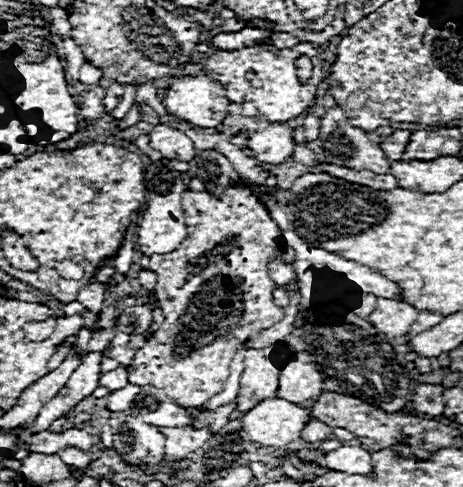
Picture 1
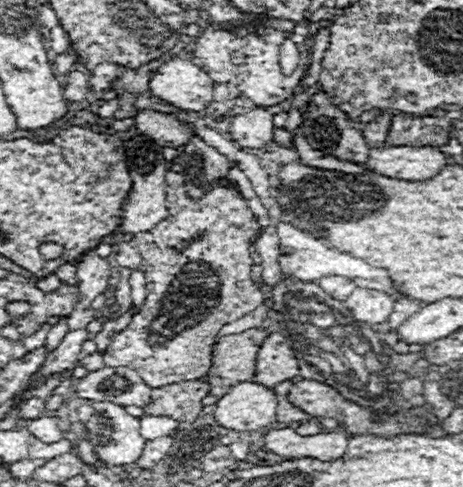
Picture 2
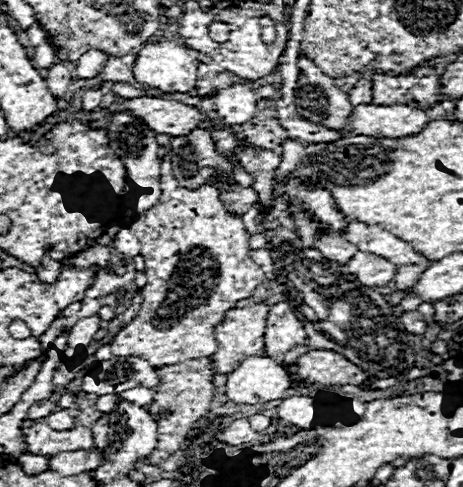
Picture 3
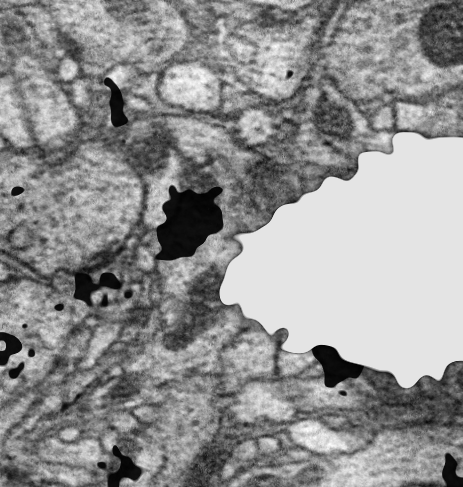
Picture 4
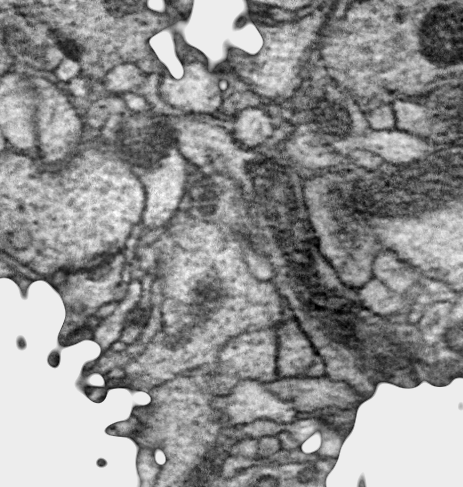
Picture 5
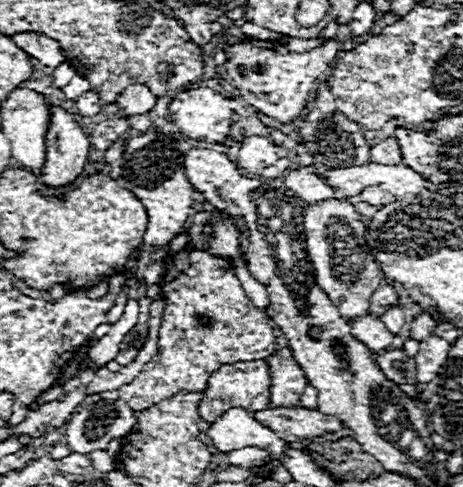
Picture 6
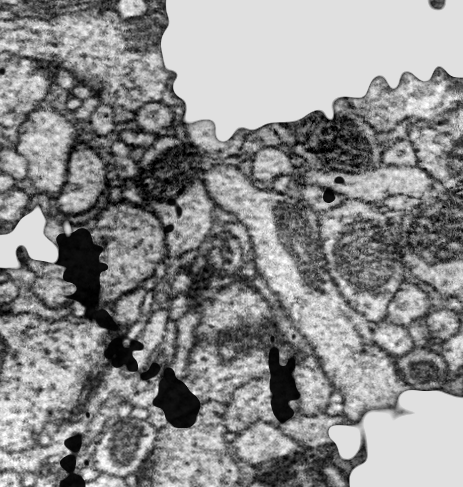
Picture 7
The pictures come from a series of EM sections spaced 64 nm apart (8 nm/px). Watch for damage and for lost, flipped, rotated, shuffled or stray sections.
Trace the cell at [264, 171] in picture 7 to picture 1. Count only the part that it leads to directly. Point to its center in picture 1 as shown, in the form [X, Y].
[275, 145]

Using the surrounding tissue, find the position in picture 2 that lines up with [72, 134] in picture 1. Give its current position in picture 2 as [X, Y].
[57, 113]

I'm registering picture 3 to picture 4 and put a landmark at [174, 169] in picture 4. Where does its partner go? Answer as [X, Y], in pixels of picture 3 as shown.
[153, 151]

